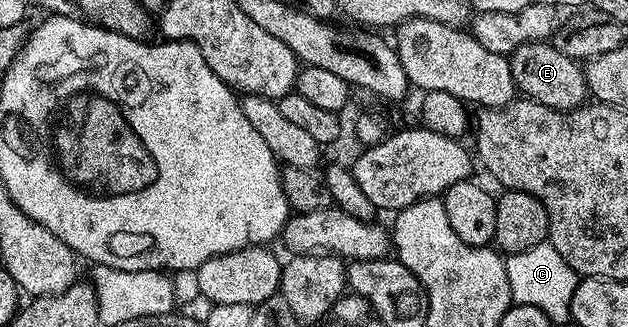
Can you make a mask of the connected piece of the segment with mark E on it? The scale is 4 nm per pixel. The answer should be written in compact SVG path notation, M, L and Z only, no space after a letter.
M550 41L524 43L515 53L509 54L508 60L517 92L523 98L540 103L544 107L559 109L561 113L581 109L587 104L588 90L583 66L564 55L564 51L557 49Z

